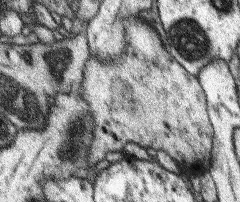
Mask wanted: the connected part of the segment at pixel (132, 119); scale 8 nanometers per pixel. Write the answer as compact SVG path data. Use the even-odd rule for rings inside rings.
M141 17L126 18L124 25L128 40L126 51L120 58L113 60L90 56L86 63L84 81L79 84L84 88L83 97L88 100L92 108L92 119L95 120L95 136L91 138L91 149L87 150L91 166L101 162L107 152L122 152L125 144L136 143L145 149L164 151L179 164L183 172L196 176L208 172L212 161L215 130L209 118L210 105L206 92L198 75L191 74L169 51L167 52L157 30L148 23L141 22Z

